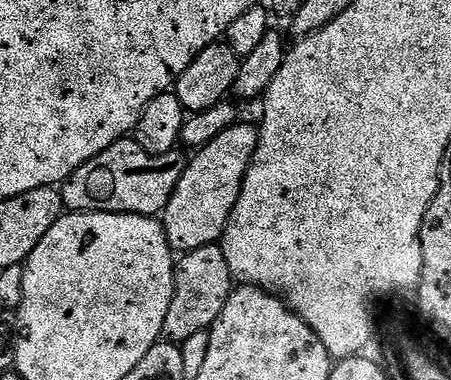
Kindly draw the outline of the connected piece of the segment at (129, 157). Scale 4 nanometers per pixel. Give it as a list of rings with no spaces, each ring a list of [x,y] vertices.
[[[131,137],[122,138],[68,177],[62,186],[64,205],[72,212],[163,215],[170,196],[174,196],[174,188],[178,188],[178,180],[182,180],[182,172],[188,167],[188,158],[180,153],[174,149],[162,156],[150,156]]]

